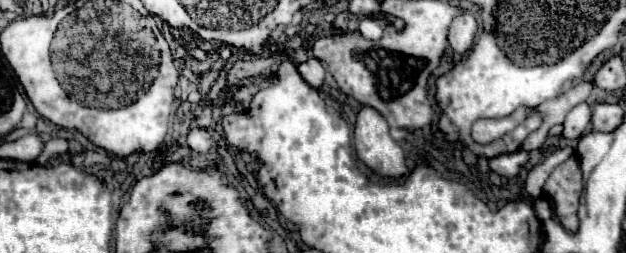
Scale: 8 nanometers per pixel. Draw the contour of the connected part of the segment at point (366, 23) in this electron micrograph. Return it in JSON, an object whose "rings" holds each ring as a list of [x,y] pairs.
{"rings":[[[364,17],[360,21],[360,35],[370,41],[378,41],[382,37],[382,23],[374,17]]]}

